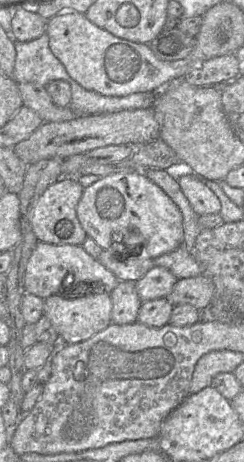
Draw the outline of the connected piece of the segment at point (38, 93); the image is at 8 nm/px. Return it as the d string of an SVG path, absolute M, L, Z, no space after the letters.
M21 83L18 84L18 88L22 97L23 105L36 112L41 117L43 122L65 122L73 120L77 118L77 116L83 116L76 115L70 105L68 107L59 107L55 105L48 95L45 86L33 83Z

